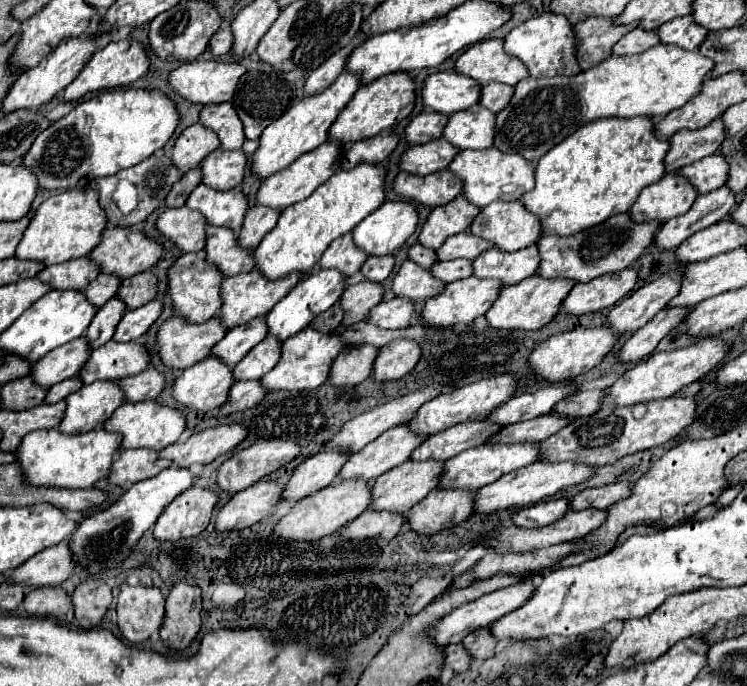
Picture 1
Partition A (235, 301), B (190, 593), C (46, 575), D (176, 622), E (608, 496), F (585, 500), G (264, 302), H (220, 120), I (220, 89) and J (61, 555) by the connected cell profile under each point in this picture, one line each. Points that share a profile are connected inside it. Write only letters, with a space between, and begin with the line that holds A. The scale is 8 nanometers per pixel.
A G
B D
C J
E F
H
I

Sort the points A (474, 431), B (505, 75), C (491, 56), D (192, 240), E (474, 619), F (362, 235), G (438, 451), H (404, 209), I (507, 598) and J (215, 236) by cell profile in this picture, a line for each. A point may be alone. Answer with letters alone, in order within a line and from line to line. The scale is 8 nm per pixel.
A G
B C
D
E I
F H
J

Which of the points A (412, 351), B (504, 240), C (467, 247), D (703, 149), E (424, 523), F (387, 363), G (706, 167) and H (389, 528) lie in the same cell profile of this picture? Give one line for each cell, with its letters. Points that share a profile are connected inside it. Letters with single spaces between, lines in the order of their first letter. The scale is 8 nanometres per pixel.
A F
B
C
D
E
G
H

